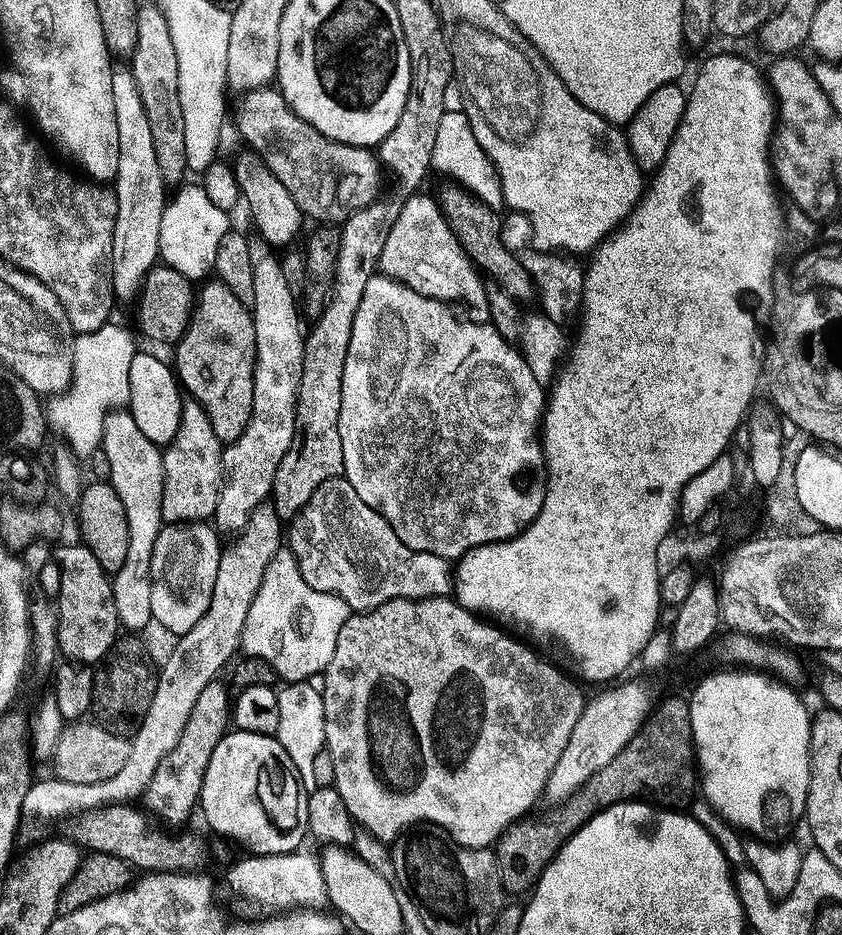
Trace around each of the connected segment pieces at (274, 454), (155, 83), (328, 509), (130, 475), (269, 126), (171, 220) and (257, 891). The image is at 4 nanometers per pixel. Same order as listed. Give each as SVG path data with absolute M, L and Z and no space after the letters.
M253 243L252 297L256 317L254 410L240 440L224 449L224 486L220 490L220 501L214 517L215 527L224 534L239 534L254 513L271 497L278 466L282 466L282 458L286 458L296 440L296 399L304 369L306 320L301 305L300 308L296 305L292 284L275 255L279 256L267 243Z
M159 7L139 9L137 18L138 44L130 62L132 76L138 82L138 94L142 94L142 106L146 106L146 119L154 134L154 151L158 154L158 166L162 166L165 185L179 185L189 171L186 158L186 125L179 98L179 64L174 42L171 41L167 18Z
M343 478L330 482L322 482L310 502L290 524L290 550L302 570L302 578L314 590L322 594L330 594L342 598L353 613L373 612L378 606L386 606L386 602L395 600L434 600L448 598L454 592L454 568L441 556L415 552L394 534L390 522L382 518L354 491L354 486Z
M113 410L104 421L102 456L108 459L108 472L122 506L126 506L126 519L130 521L130 551L122 570L114 573L112 589L114 602L118 602L118 618L121 629L140 634L143 628L153 627L154 590L152 567L154 546L158 534L166 525L162 518L162 494L164 493L164 453L134 422L131 411Z
M271 87L261 88L247 93L243 100L244 105L240 108L240 117L237 118L236 124L248 143L245 145L262 157L264 165L271 170L274 178L278 178L278 182L282 182L282 186L290 190L294 202L307 219L309 216L310 219L317 220L317 225L320 226L343 226L354 214L381 199L380 187L384 184L386 172L375 151L355 148L353 144L337 144L336 141L326 138L288 105L283 92L279 90L273 90Z
M201 185L183 188L178 190L181 191L177 197L175 195L171 199L163 214L160 256L167 267L178 270L193 282L200 282L205 279L204 275L215 269L218 250L225 238L231 235L232 218L229 213L215 206Z
M299 850L288 856L253 855L241 864L234 865L228 880L238 895L264 908L273 908L271 911L276 914L284 914L289 910L323 909L329 903L324 875L319 859L306 851Z

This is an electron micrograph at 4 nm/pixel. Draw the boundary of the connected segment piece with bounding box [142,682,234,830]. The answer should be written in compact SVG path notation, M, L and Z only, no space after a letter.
M223 682L206 686L206 690L202 690L202 698L198 698L198 706L194 706L194 714L190 714L190 722L178 746L174 746L174 750L170 750L170 754L162 758L162 766L158 766L150 786L144 791L143 807L157 821L163 822L172 830L180 830L187 825L184 823L191 818L192 807L195 809L200 803L204 775L207 774L214 750L220 740L230 732L233 720L234 700L231 695L228 697L227 686Z

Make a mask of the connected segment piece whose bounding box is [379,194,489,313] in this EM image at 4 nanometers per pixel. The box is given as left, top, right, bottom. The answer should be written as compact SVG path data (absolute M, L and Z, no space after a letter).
M412 194L403 201L398 222L394 222L390 238L386 238L379 271L431 300L441 300L449 306L465 304L476 312L487 313L488 295L481 273L460 244L439 203L424 195Z

